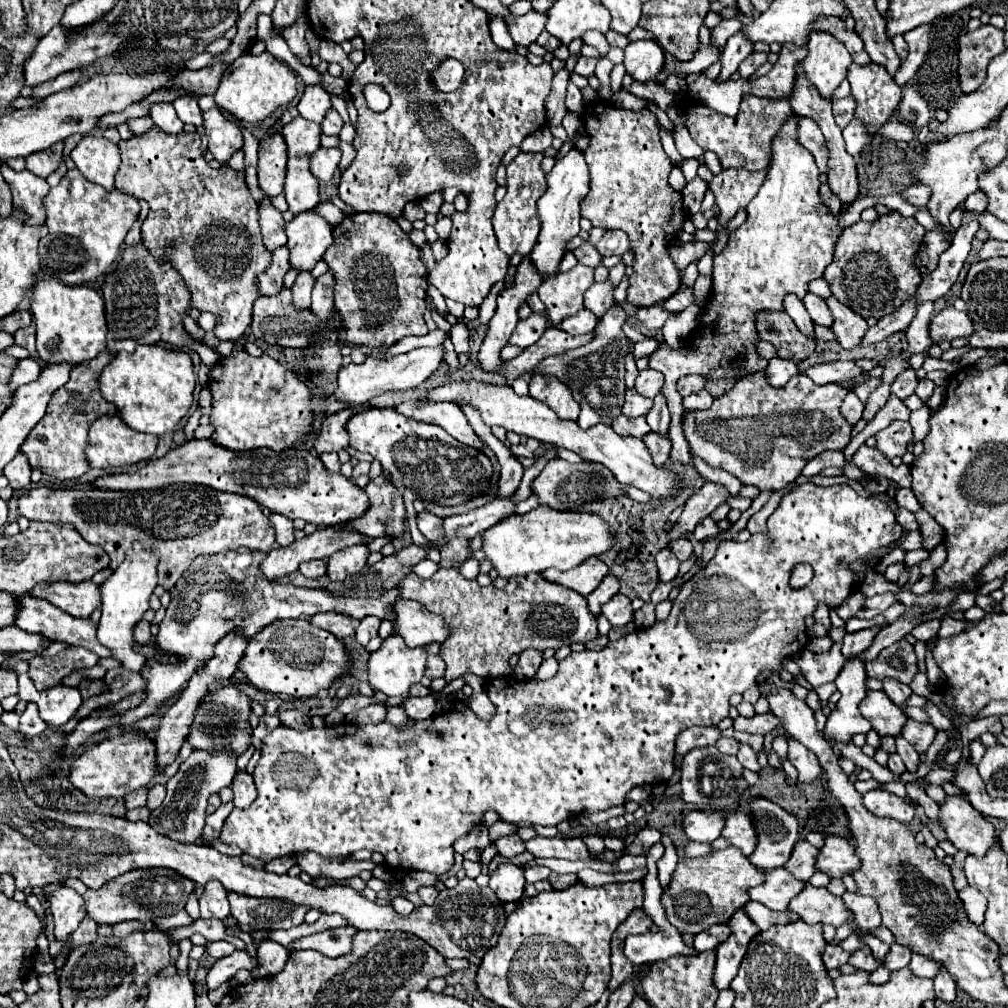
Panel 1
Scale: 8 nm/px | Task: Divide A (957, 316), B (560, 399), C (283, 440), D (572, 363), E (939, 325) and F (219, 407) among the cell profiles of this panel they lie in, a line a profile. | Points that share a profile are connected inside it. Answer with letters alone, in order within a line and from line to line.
A E
B
C F
D

